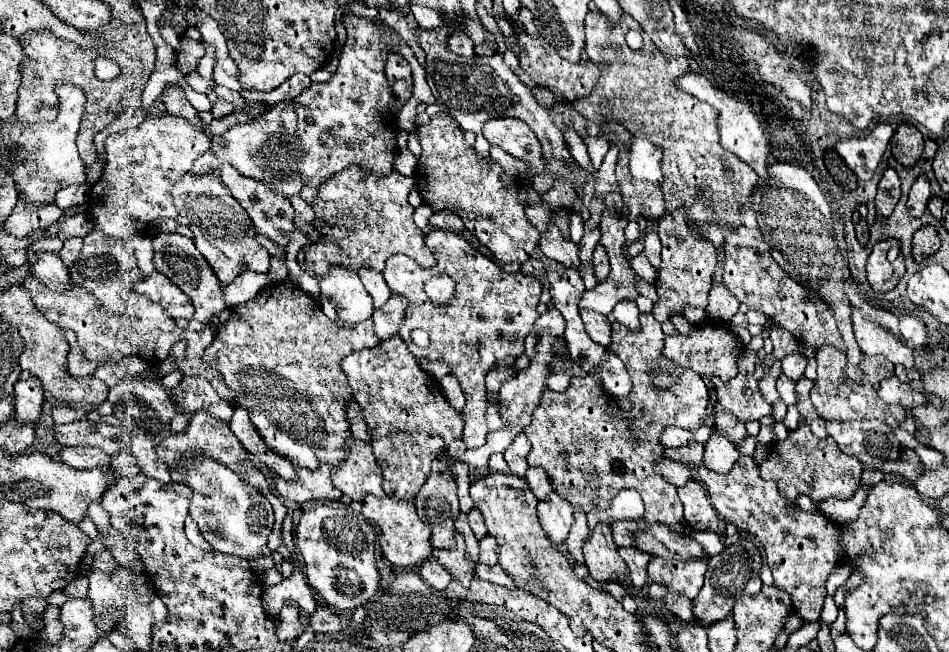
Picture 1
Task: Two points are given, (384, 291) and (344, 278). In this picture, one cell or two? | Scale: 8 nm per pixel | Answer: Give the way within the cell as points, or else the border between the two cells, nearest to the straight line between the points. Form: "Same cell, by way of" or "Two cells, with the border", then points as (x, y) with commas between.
Two cells, with the border (357, 271), (360, 280), (364, 285), (364, 288), (366, 288), (366, 290), (370, 293), (370, 296), (373, 298), (373, 305), (375, 307)

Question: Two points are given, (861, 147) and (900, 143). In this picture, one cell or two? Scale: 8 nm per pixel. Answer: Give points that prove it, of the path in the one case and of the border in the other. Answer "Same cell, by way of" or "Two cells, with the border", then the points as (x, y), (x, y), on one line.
Two cells, with the border (888, 152), (890, 140), (892, 139), (892, 136), (894, 135), (895, 131)

